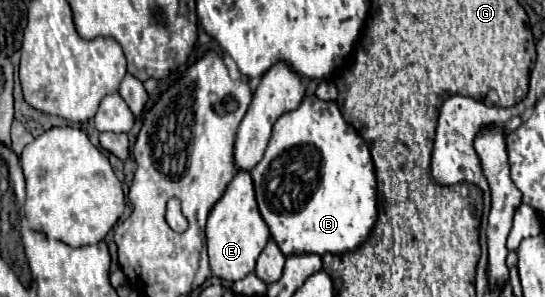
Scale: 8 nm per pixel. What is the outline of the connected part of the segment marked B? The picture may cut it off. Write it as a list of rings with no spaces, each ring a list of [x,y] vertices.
[[[310,95],[302,101],[302,105],[294,111],[284,113],[272,129],[272,139],[268,143],[268,149],[262,157],[262,161],[250,171],[252,179],[254,179],[254,191],[256,191],[256,201],[260,207],[260,213],[264,217],[264,221],[270,227],[270,235],[272,239],[278,243],[280,251],[284,255],[294,255],[294,253],[346,253],[356,249],[370,233],[372,225],[376,223],[376,175],[374,175],[374,165],[372,165],[372,155],[368,151],[368,145],[364,143],[364,139],[354,131],[354,127],[350,127],[344,119],[342,113],[338,109],[338,105],[334,101],[320,101],[316,95]]]

